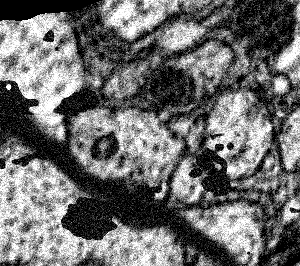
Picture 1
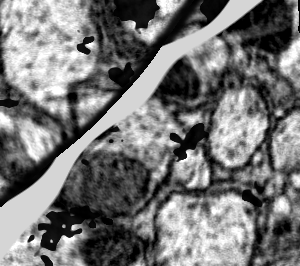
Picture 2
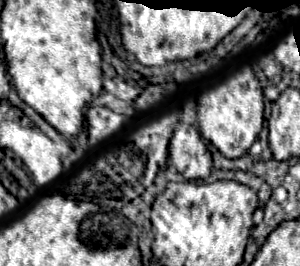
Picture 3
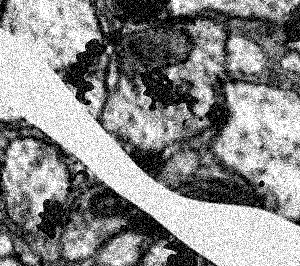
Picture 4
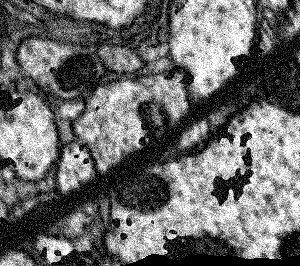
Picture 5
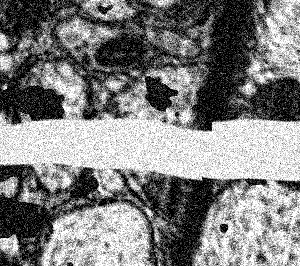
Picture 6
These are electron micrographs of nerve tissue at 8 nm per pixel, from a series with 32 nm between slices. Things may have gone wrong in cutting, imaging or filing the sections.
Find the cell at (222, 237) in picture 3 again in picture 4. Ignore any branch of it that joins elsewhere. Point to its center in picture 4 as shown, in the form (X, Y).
(44, 25)

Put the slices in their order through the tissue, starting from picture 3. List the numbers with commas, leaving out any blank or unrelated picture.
3, 5, 2, 1, 6, 4

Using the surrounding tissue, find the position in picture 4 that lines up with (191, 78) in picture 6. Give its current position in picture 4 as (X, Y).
(173, 123)

